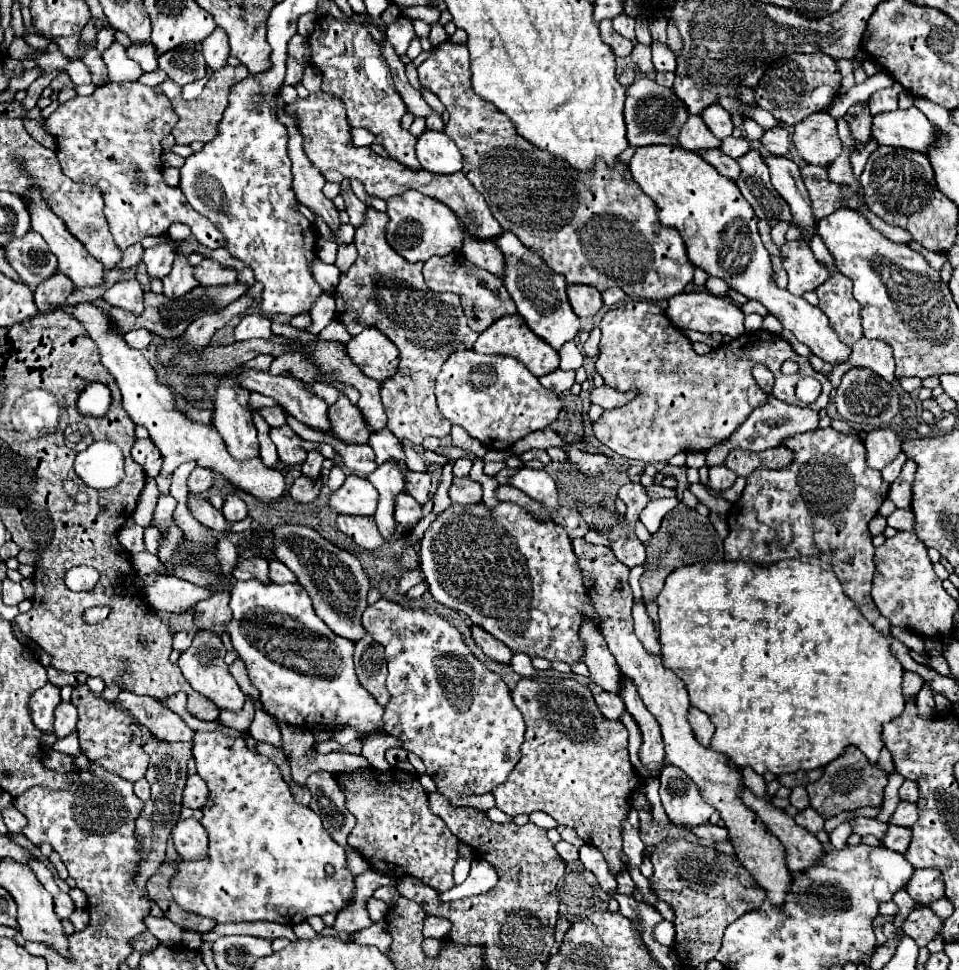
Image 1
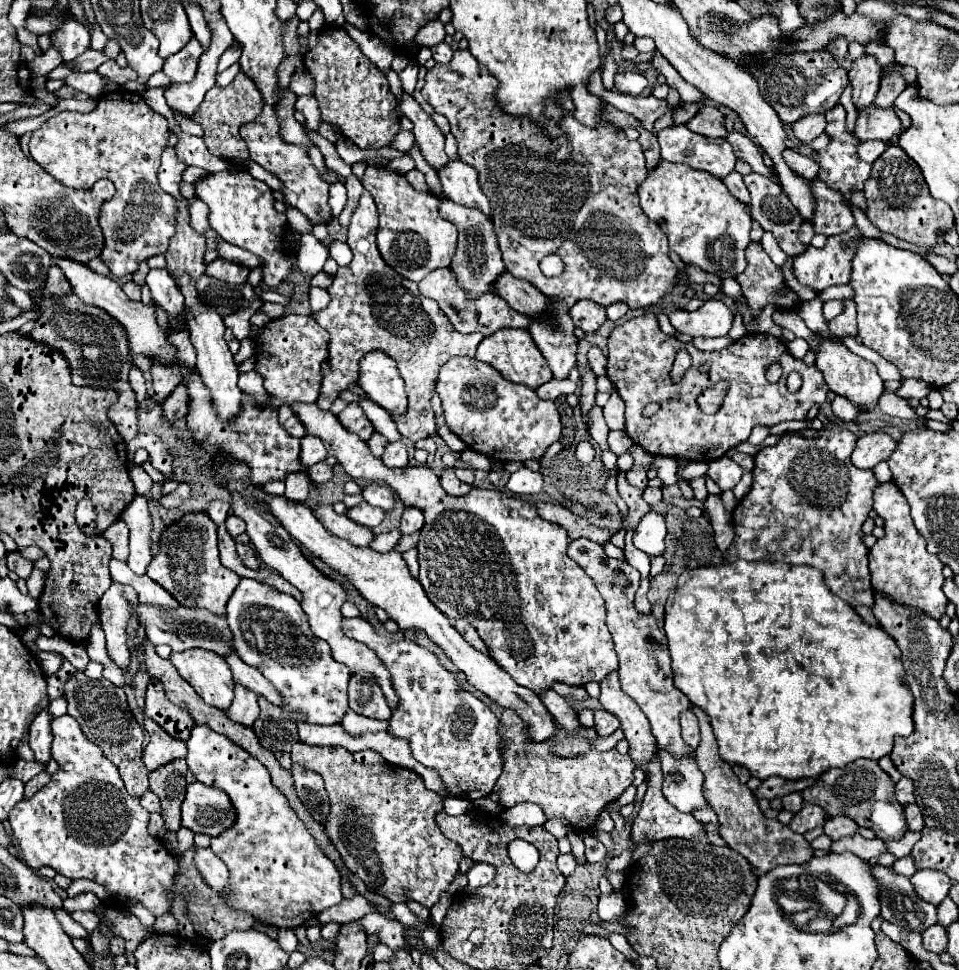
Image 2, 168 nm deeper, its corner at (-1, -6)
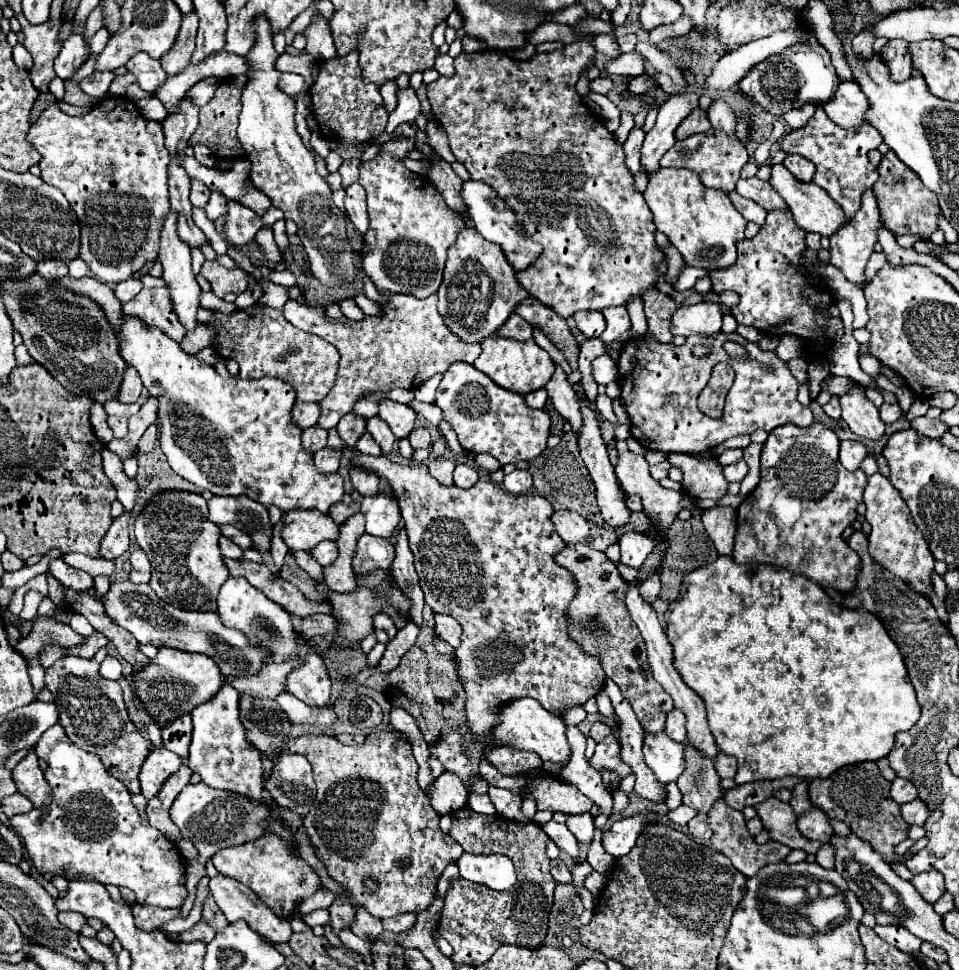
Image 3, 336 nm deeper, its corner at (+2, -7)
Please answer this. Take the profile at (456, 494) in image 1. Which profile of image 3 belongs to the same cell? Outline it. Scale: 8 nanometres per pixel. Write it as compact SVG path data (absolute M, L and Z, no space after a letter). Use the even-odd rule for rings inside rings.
M436 457L436 459L430 459L430 463L428 463L432 477L438 479L442 485L452 485L454 467L456 467L456 461L448 459L448 457Z

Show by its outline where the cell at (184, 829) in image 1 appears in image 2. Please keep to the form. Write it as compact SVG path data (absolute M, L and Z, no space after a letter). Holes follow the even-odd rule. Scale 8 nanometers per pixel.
M195 846L195 866L197 866L197 870L201 872L201 876L205 878L205 882L207 882L215 892L225 890L229 870L227 870L225 864L211 852L211 848Z

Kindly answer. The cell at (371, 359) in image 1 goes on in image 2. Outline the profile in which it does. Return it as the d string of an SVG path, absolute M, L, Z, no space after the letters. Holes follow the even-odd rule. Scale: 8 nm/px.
M367 352L359 360L359 384L367 396L383 406L391 414L403 414L407 410L407 394L403 388L397 364L385 352Z

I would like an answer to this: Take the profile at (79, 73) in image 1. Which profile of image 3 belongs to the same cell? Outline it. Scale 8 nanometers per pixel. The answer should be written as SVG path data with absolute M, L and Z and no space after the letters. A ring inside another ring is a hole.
M94 71L92 75L88 75L80 81L80 87L86 95L90 95L94 99L100 99L108 93L108 87L114 81L114 77L116 75L112 71Z

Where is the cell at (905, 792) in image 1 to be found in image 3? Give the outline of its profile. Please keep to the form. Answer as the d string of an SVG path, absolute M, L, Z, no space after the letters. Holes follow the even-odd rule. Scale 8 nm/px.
M896 777L896 779L892 781L890 795L892 795L892 799L894 799L898 805L904 805L904 803L910 803L910 801L918 799L918 789L916 789L914 783L910 783L908 779Z

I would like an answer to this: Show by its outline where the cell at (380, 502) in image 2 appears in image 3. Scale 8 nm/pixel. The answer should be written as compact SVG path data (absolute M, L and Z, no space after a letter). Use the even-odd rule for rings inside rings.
M350 465L350 479L352 479L354 489L356 489L362 497L366 497L366 495L376 495L376 493L378 493L380 479L378 479L378 475L374 475L372 471L366 471L366 469L362 469L362 467Z

